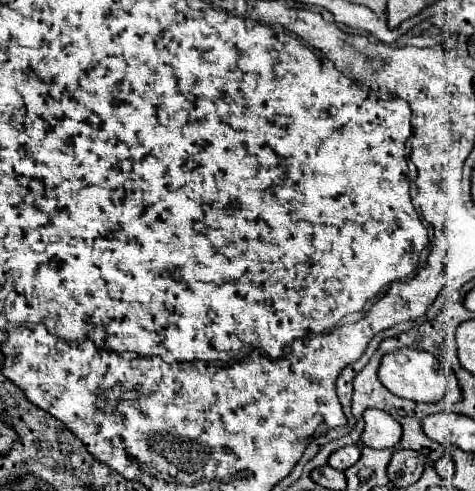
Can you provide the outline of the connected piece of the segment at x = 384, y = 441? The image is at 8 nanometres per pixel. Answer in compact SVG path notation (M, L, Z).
M367 409L363 413L365 431L361 441L373 449L395 447L401 439L401 425L381 409Z

